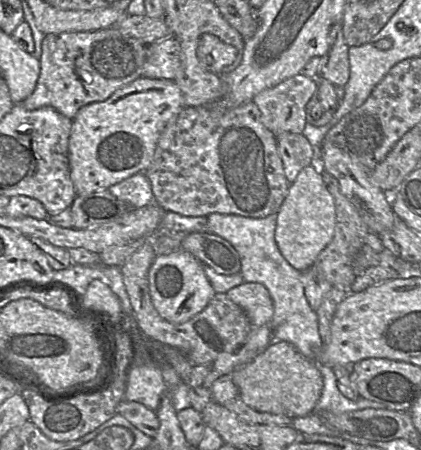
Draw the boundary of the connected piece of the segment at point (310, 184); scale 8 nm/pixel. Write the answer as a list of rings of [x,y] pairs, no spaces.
[[[312,166],[303,168],[290,184],[276,215],[275,241],[282,256],[296,270],[307,271],[332,240],[336,224],[334,198],[327,189],[321,172]]]

